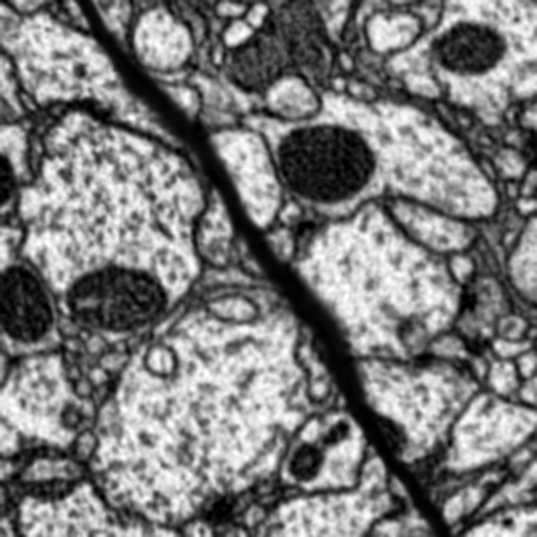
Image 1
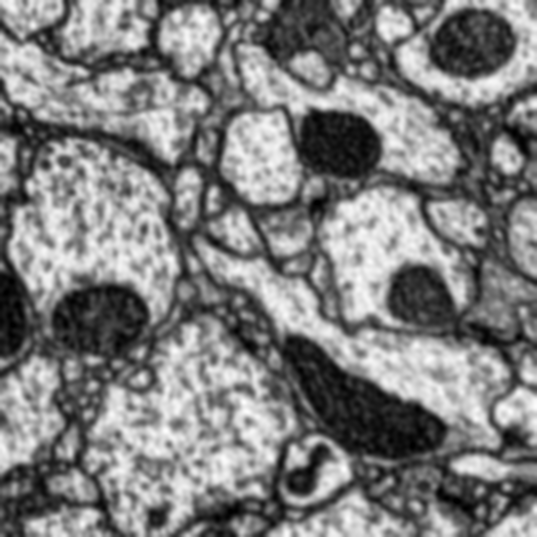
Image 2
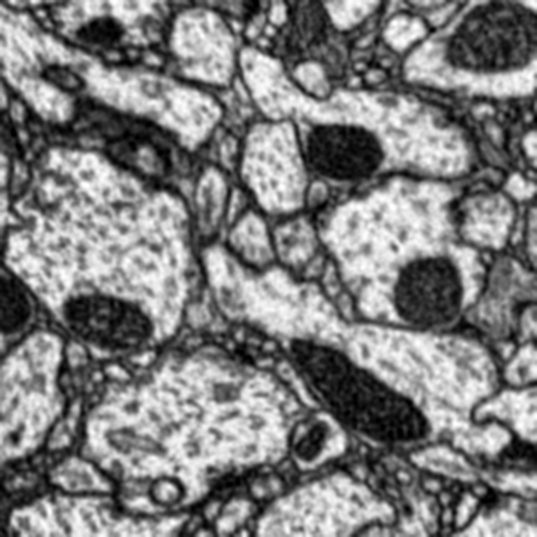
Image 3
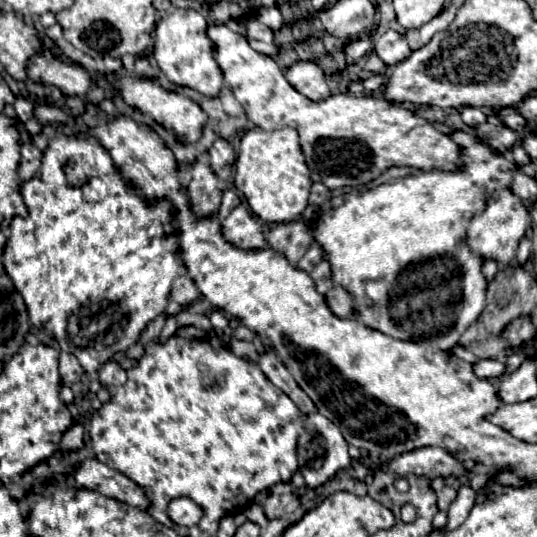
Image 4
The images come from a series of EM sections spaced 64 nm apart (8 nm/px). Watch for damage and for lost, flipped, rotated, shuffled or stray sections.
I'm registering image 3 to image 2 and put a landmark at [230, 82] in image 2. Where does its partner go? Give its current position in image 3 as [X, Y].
[243, 91]

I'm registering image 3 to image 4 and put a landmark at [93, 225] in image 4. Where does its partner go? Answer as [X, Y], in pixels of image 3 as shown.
[91, 233]

